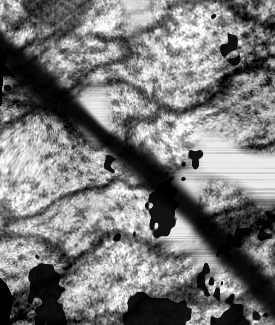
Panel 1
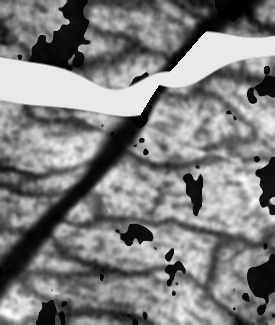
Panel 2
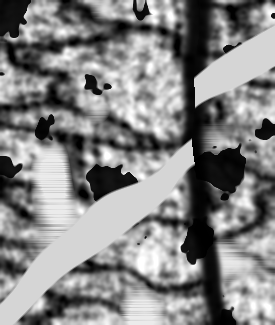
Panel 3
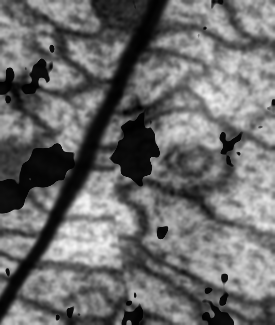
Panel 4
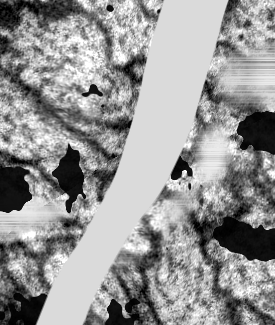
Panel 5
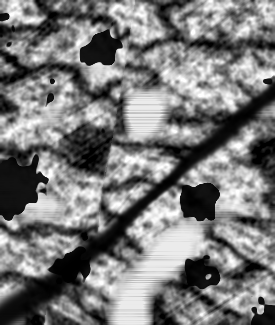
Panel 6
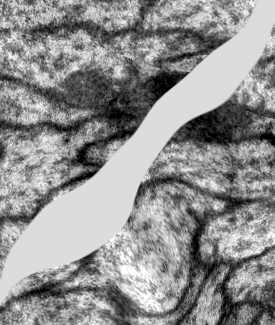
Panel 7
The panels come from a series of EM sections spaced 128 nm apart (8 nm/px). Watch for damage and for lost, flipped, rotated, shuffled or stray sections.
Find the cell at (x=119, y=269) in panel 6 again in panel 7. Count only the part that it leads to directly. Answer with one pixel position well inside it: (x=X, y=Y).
(x=209, y=307)

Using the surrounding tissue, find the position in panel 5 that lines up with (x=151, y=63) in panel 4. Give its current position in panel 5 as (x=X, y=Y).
(x=201, y=130)

